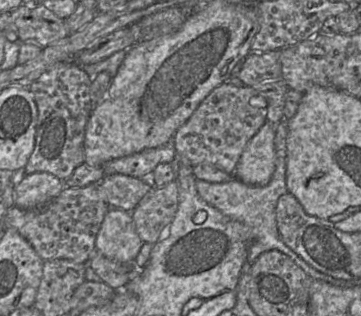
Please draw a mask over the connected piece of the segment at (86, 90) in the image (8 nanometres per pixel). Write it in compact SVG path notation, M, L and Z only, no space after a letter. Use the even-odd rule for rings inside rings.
M65 61L46 70L29 87L33 93L38 120L34 150L23 169L24 175L50 173L66 181L74 170L84 163L85 129L93 109L92 80L74 61Z

